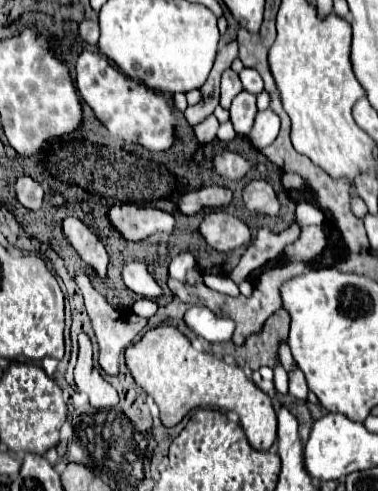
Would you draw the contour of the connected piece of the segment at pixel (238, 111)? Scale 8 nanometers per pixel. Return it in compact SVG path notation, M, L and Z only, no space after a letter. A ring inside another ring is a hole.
M241 91L233 99L229 113L231 113L231 123L235 127L235 133L237 135L249 135L249 131L255 123L255 115L257 115L257 99L251 93Z

